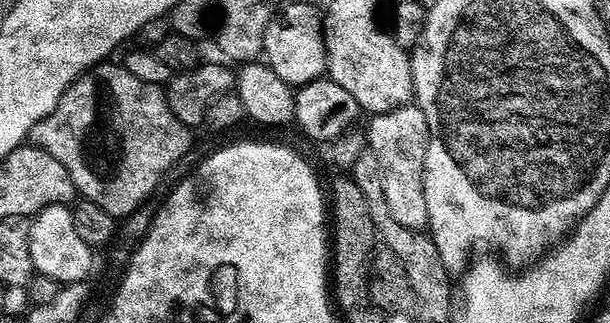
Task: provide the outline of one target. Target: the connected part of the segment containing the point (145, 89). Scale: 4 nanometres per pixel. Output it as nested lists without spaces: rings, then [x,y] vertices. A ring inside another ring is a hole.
[[[100,63],[91,71],[81,73],[65,90],[64,94],[58,99],[58,103],[52,108],[44,118],[39,121],[30,134],[31,144],[36,148],[46,151],[50,155],[54,155],[54,159],[58,159],[58,163],[62,163],[62,167],[66,167],[66,171],[70,171],[70,179],[74,183],[77,194],[81,198],[90,200],[97,204],[102,211],[109,214],[115,219],[121,219],[132,213],[140,205],[140,200],[143,197],[148,197],[156,189],[156,184],[160,181],[160,176],[183,155],[188,149],[188,129],[189,126],[183,121],[176,120],[172,116],[172,108],[168,105],[168,98],[165,90],[159,84],[152,84],[149,81],[140,81],[134,75],[124,68],[123,64],[116,63],[116,65],[108,65],[109,63]],[[100,117],[104,117],[104,121],[108,125],[100,126]]]

